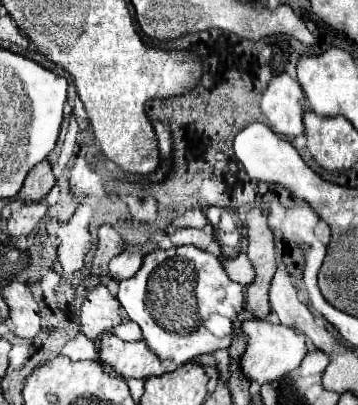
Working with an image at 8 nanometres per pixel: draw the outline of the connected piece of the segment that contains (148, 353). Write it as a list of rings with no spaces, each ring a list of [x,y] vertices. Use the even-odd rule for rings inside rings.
[[[113,333],[101,335],[99,339],[99,359],[117,369],[123,377],[155,377],[165,373],[161,369],[159,357],[143,341],[123,341]]]

